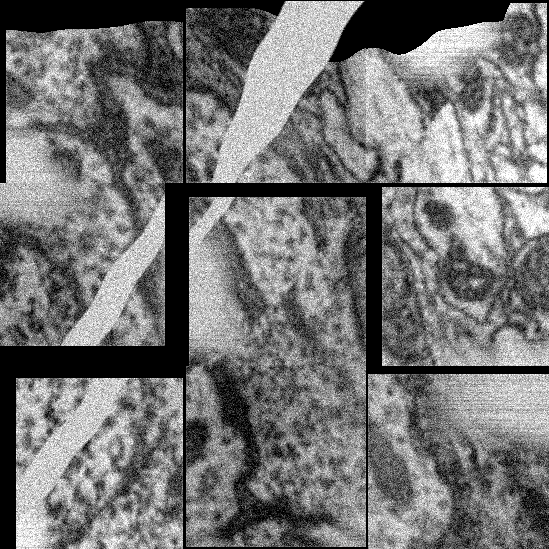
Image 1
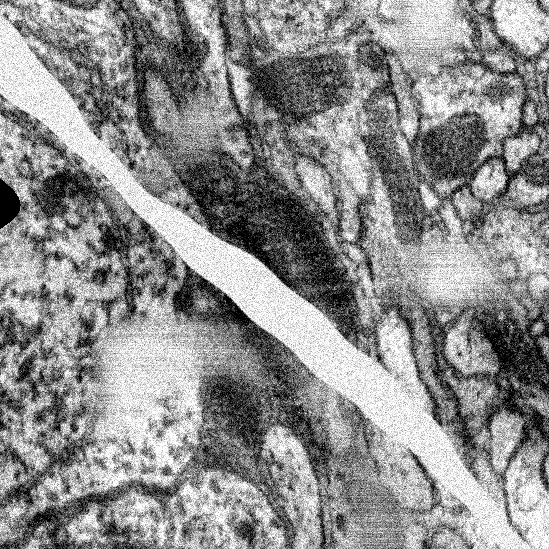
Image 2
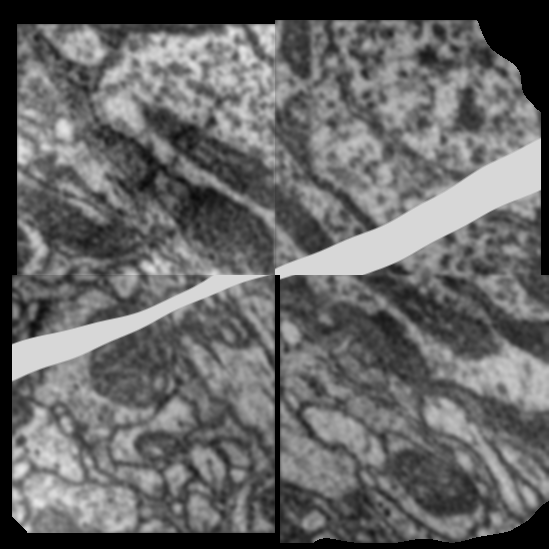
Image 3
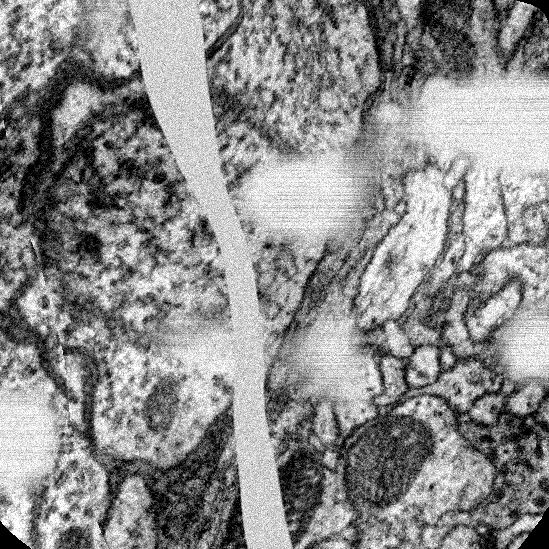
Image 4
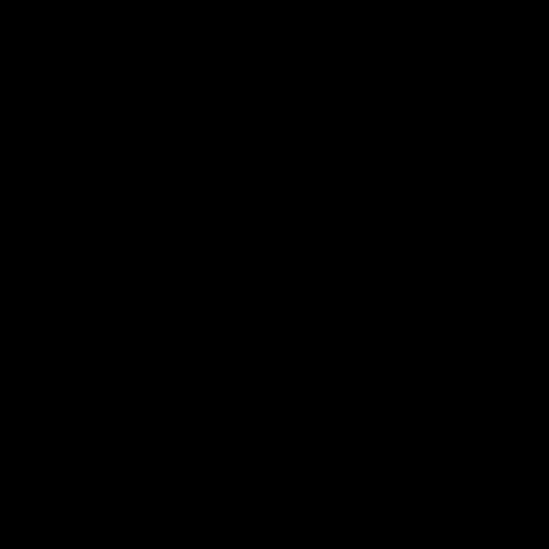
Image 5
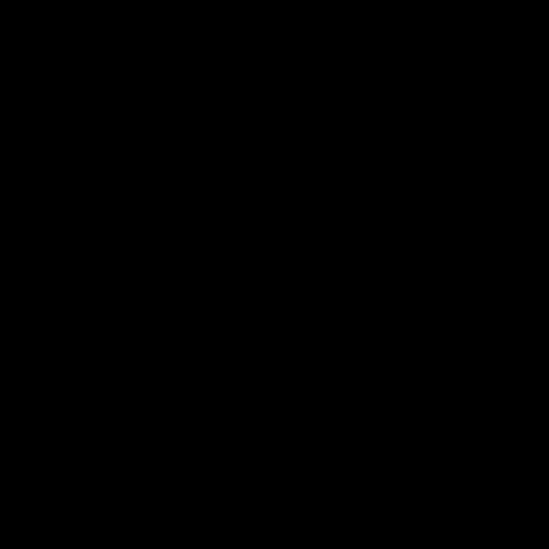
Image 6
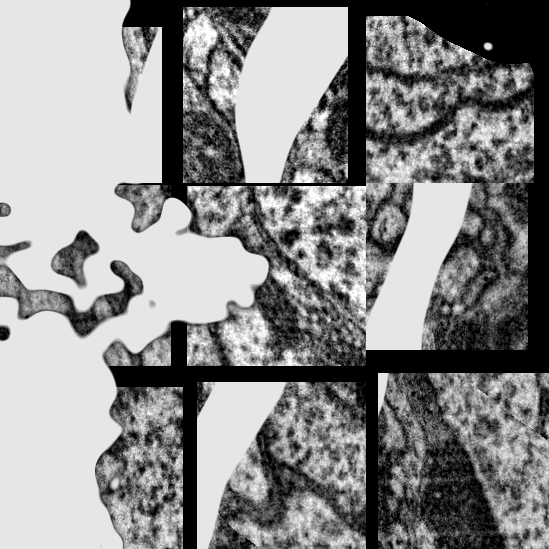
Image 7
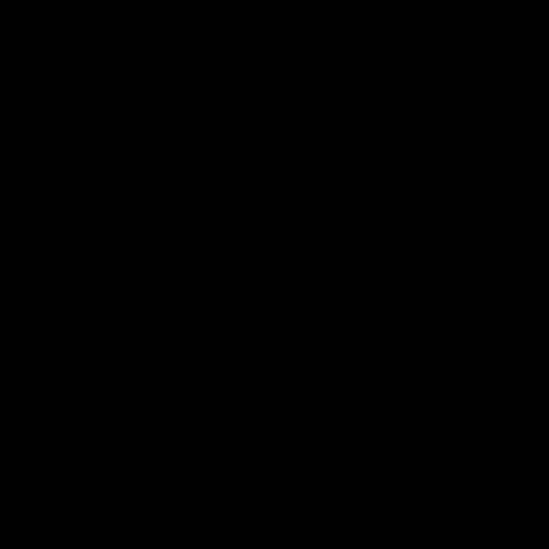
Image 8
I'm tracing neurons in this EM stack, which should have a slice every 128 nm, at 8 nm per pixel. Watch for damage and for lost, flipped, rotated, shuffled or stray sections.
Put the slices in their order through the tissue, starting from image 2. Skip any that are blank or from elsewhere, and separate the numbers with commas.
2, 7, 3, 1, 4

